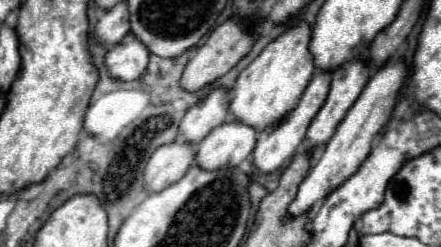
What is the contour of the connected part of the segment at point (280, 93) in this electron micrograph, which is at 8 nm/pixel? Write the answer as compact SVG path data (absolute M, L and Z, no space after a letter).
M298 23L272 41L236 79L230 91L228 113L234 121L254 127L258 131L282 121L300 101L306 85L314 75L314 61L310 61L310 27Z

